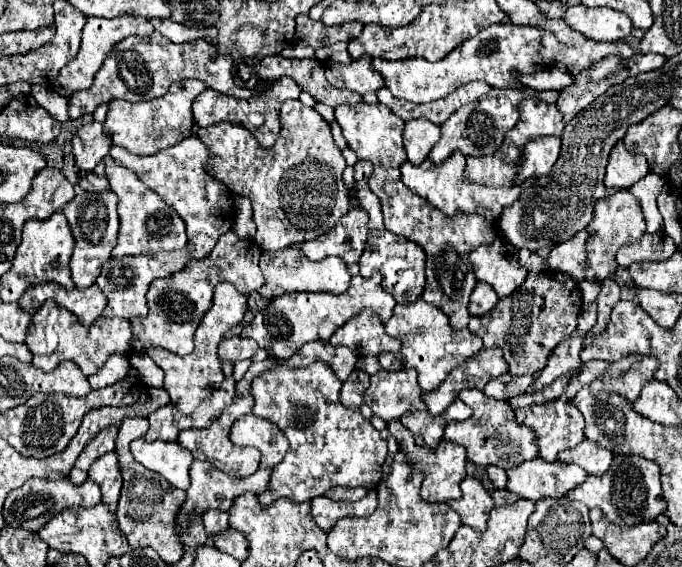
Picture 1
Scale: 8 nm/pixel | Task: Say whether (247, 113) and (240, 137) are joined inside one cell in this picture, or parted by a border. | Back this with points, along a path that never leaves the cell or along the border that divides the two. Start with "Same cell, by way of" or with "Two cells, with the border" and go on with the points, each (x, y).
Two cells, with the border (216, 124), (224, 121), (240, 124), (247, 128), (249, 132), (252, 132), (257, 142), (266, 148)

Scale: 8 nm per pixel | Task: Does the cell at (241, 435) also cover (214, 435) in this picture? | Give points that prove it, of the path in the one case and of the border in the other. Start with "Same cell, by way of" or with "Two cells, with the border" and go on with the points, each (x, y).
Two cells, with the border (252, 413), (245, 414), (245, 416), (239, 418), (233, 424), (230, 431), (230, 439), (237, 446), (253, 447), (259, 450), (261, 453), (260, 467)

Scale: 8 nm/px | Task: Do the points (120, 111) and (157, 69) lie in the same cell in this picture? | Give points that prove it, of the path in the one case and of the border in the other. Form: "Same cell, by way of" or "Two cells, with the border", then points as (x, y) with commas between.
Two cells, with the border (109, 103), (111, 100), (116, 99), (132, 103), (154, 100), (164, 96), (173, 82), (178, 82), (180, 79), (196, 79)

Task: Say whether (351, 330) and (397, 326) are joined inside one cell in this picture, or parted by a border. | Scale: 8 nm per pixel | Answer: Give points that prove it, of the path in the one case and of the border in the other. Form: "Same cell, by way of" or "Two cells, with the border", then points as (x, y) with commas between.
Two cells, with the border (378, 355), (386, 351), (399, 351), (401, 347), (401, 341), (399, 340), (399, 338), (389, 336), (389, 334), (386, 333), (384, 323)

